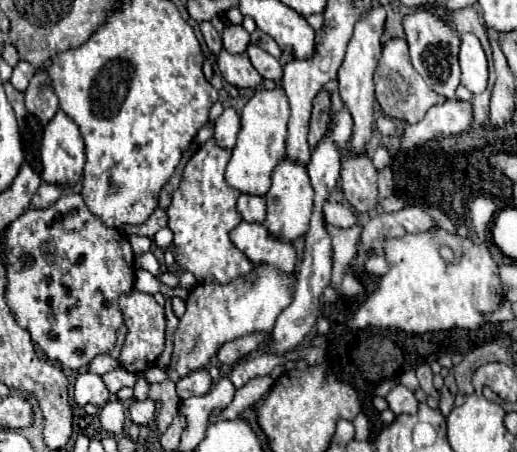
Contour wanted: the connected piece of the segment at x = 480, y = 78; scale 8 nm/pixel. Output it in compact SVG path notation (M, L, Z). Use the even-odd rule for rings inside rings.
M460 34L458 62L462 70L462 86L472 94L480 94L488 86L488 62L480 40L474 34Z

